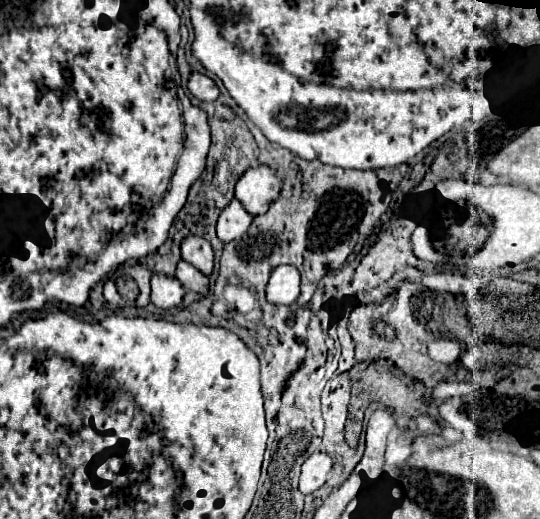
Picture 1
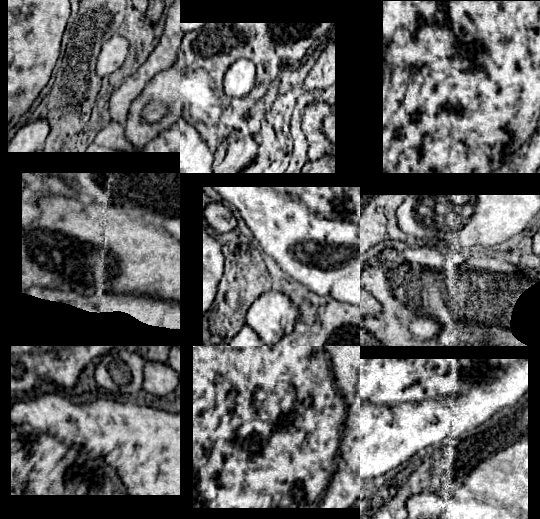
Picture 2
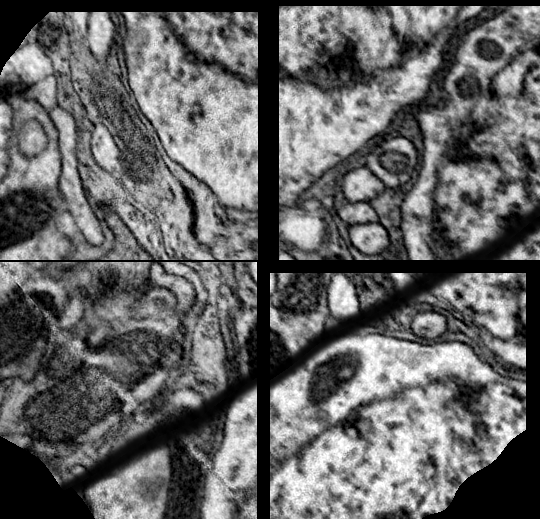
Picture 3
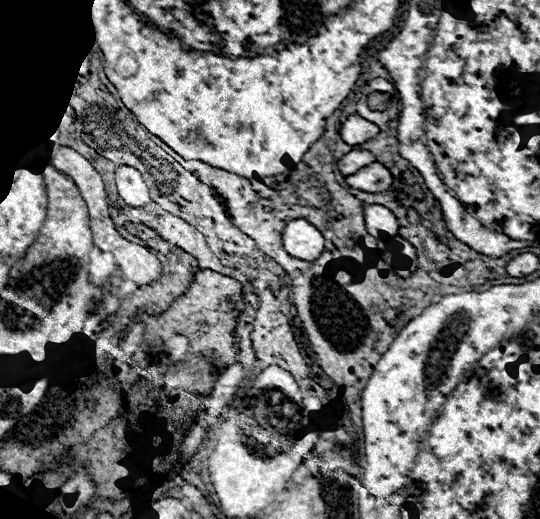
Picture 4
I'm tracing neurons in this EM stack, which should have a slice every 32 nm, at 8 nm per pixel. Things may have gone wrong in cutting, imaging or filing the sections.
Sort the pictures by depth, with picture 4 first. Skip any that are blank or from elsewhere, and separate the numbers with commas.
4, 1, 2, 3

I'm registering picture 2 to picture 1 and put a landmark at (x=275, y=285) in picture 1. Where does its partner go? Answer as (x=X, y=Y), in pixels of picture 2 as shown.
(x=231, y=80)

